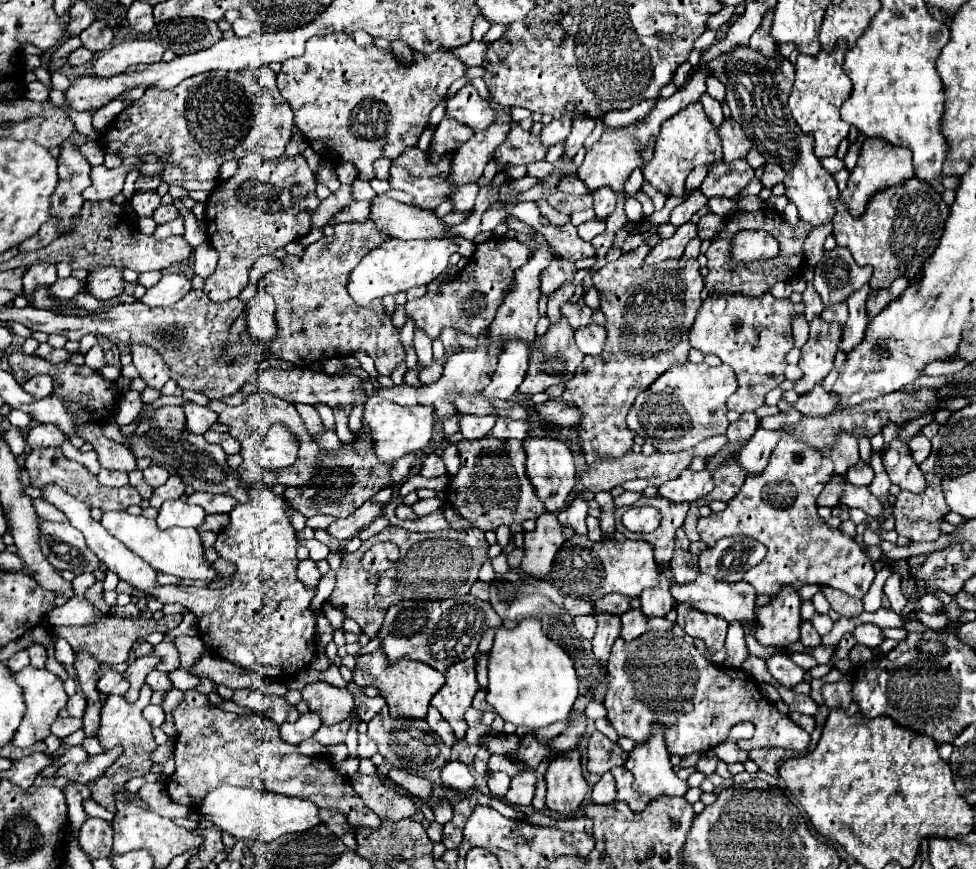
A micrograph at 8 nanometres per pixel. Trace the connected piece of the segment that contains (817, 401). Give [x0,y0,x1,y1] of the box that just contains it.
[779,386,837,416]

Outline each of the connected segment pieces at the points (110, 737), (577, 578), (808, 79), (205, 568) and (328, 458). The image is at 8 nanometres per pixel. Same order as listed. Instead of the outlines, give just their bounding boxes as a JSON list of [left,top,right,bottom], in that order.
[[89,684,157,794],[551,536,659,602],[789,48,853,158],[101,512,217,582],[283,430,391,518]]

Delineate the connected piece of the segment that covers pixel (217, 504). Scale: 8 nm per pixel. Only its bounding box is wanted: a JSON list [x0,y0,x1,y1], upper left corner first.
[185,492,237,514]

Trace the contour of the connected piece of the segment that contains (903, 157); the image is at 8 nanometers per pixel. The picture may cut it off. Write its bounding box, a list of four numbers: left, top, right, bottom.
[839,138,913,218]

